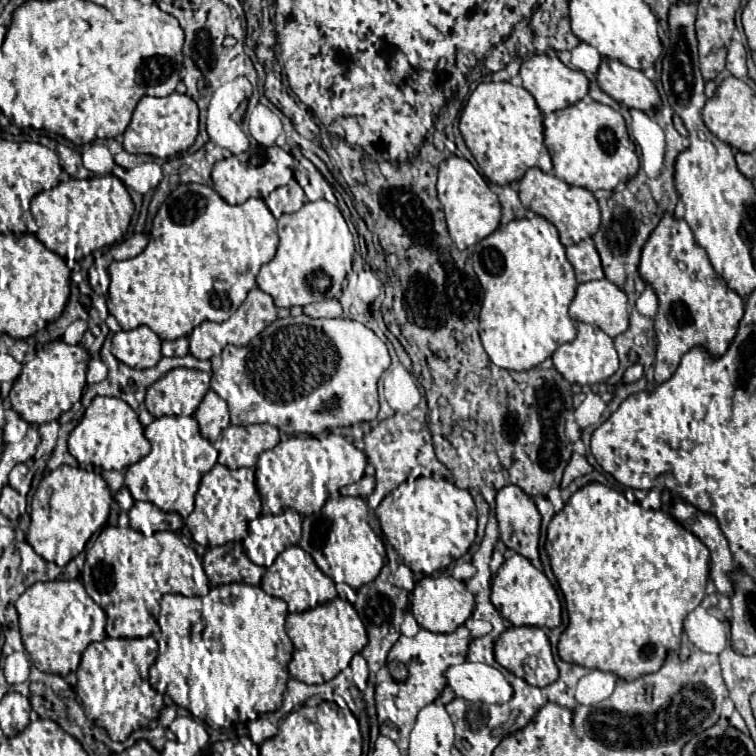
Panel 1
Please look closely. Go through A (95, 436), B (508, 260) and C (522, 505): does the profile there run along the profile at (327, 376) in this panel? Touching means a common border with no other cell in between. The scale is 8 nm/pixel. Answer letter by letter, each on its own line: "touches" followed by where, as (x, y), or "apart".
A: apart
B: apart
C: apart

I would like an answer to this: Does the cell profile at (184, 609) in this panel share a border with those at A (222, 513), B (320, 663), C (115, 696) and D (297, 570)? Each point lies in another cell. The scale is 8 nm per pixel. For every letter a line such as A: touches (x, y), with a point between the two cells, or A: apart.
A: apart
B: touches (292, 645)
C: touches (149, 669)
D: touches (275, 596)

